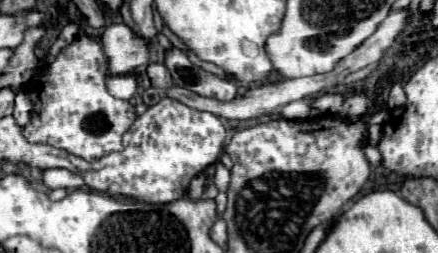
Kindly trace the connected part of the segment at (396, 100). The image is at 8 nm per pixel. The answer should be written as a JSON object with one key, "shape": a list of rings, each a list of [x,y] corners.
{"shape":[[[396,81],[390,87],[387,104],[390,108],[401,107],[406,103],[406,95],[401,82]]]}

